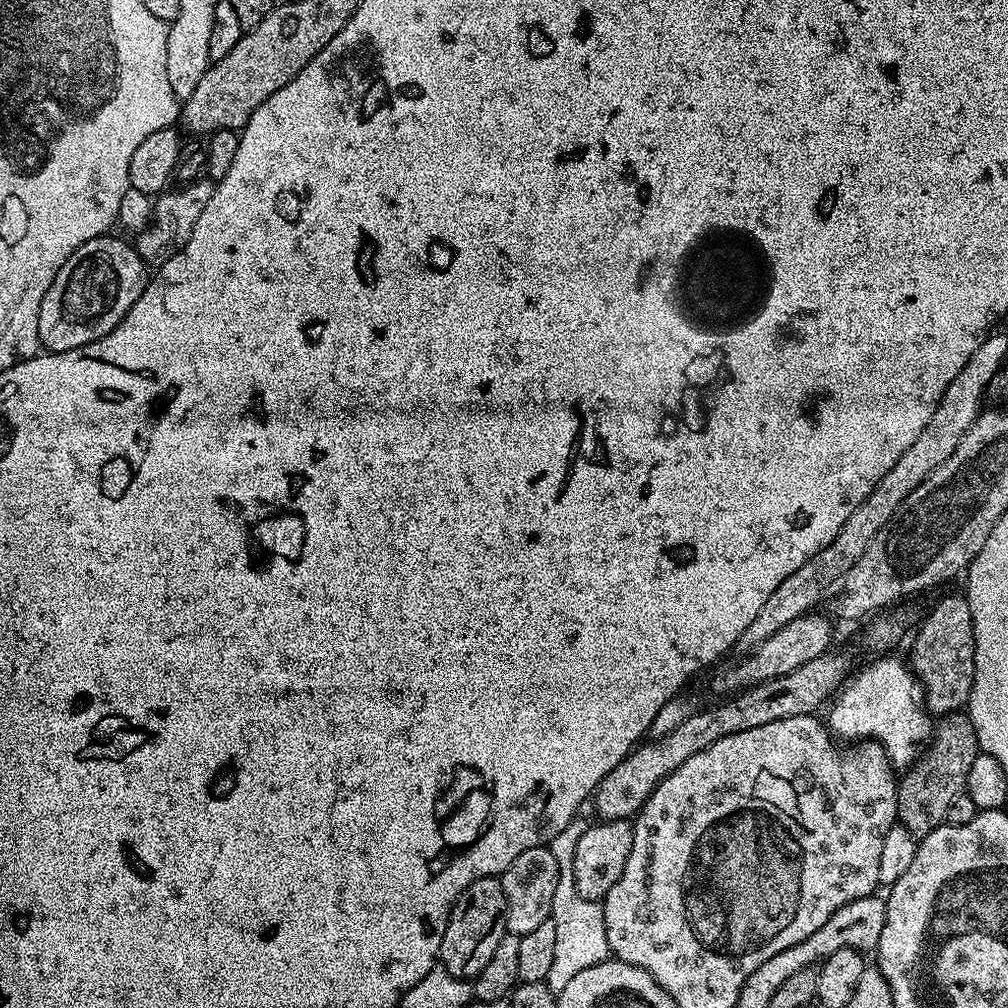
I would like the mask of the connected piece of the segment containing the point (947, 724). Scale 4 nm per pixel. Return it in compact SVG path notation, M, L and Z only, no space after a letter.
M963 711L952 712L943 717L935 725L930 737L930 743L916 757L916 761L899 777L896 793L898 794L898 806L896 807L896 819L900 825L908 831L908 835L919 838L930 834L938 825L946 821L946 809L950 802L958 798L958 794L964 791L966 786L966 774L970 774L970 765L974 763L977 752L980 751L980 744L974 734L974 726L971 718Z

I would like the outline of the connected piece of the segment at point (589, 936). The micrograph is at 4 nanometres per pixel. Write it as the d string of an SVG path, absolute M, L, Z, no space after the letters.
M565 875L558 882L556 904L552 907L551 920L556 923L554 930L554 966L550 966L547 986L550 991L559 993L566 990L570 978L582 970L589 969L598 962L609 959L608 939L606 938L606 918L603 903L587 900L576 893L574 878Z

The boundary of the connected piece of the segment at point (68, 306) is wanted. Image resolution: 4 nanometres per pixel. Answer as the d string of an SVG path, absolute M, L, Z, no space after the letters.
M105 234L78 246L46 290L38 310L38 334L48 352L74 350L110 334L130 306L138 302L146 283L144 259L129 241L116 244L114 237Z

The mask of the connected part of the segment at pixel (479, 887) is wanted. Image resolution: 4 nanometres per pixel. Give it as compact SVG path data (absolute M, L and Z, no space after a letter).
M494 876L478 878L470 882L470 886L466 886L466 890L462 890L454 902L446 922L446 934L442 934L439 963L454 978L471 982L478 974L482 974L482 966L490 962L494 950L498 950L498 942L502 942L507 932L506 894L499 879Z

